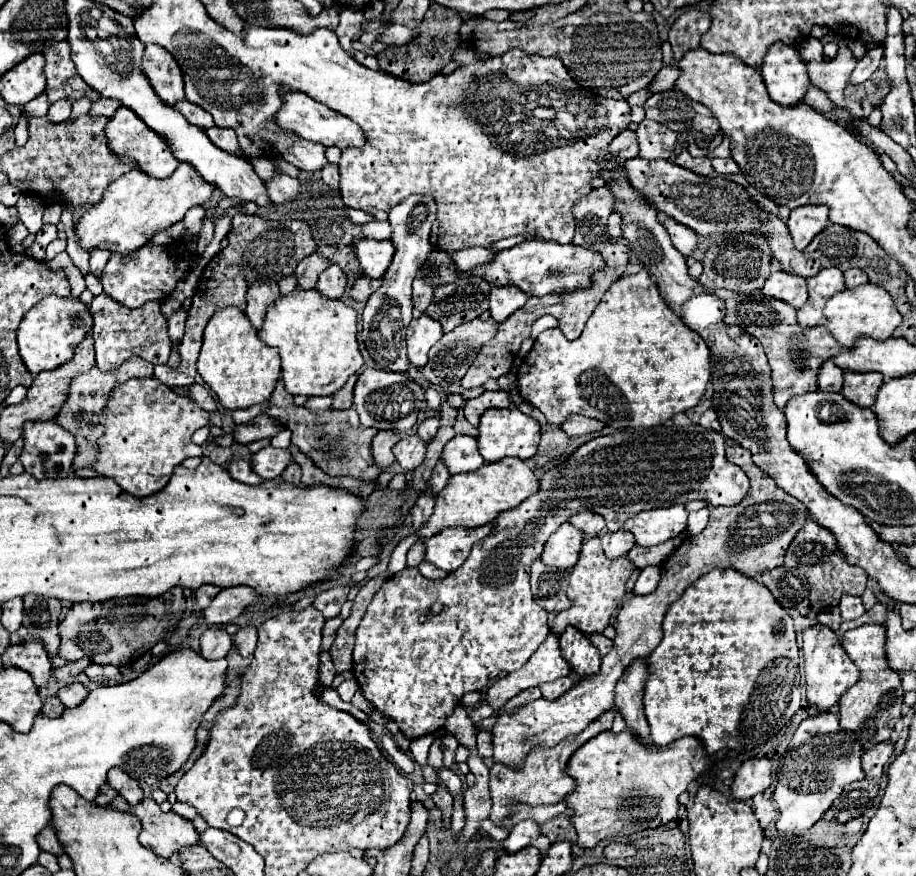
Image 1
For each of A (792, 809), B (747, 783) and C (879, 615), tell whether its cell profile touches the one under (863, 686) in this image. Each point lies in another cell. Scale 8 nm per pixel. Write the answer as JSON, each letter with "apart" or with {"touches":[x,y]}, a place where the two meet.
{"A":{"touches":[847,729]},"B":"apart","C":{"touches":[862,625]}}

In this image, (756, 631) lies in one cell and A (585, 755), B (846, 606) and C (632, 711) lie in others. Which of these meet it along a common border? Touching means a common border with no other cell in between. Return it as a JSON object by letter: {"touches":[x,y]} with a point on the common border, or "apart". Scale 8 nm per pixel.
{"A":{"touches":[683,737]},"B":"apart","C":{"touches":[643,705]}}

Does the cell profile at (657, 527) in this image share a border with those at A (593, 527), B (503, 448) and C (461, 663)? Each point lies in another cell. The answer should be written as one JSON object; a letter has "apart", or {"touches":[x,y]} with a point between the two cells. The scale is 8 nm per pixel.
{"A":"apart","B":"apart","C":{"touches":[651,509]}}

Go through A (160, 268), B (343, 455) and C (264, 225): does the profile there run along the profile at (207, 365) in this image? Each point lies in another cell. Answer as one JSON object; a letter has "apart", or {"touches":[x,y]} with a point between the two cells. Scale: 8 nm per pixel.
{"A":"apart","B":{"touches":[274,388]},"C":{"touches":[206,325]}}

